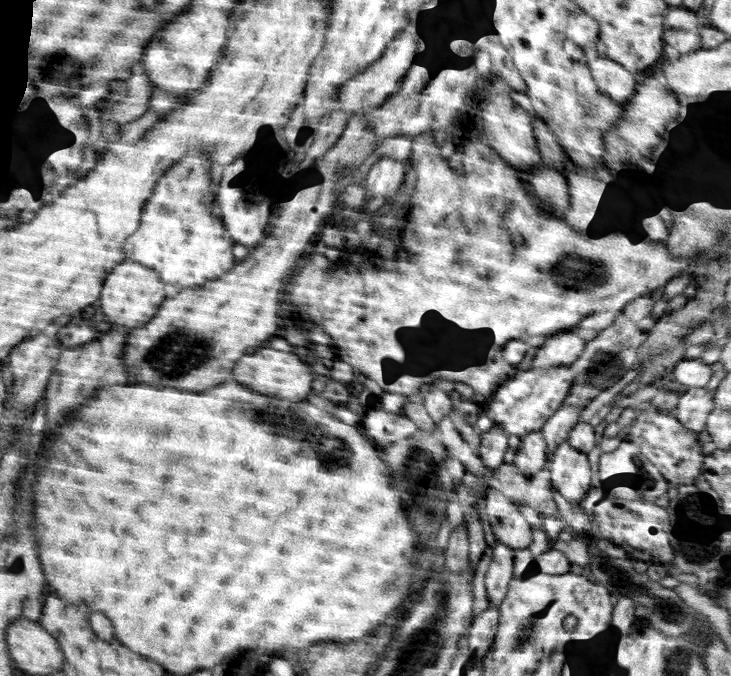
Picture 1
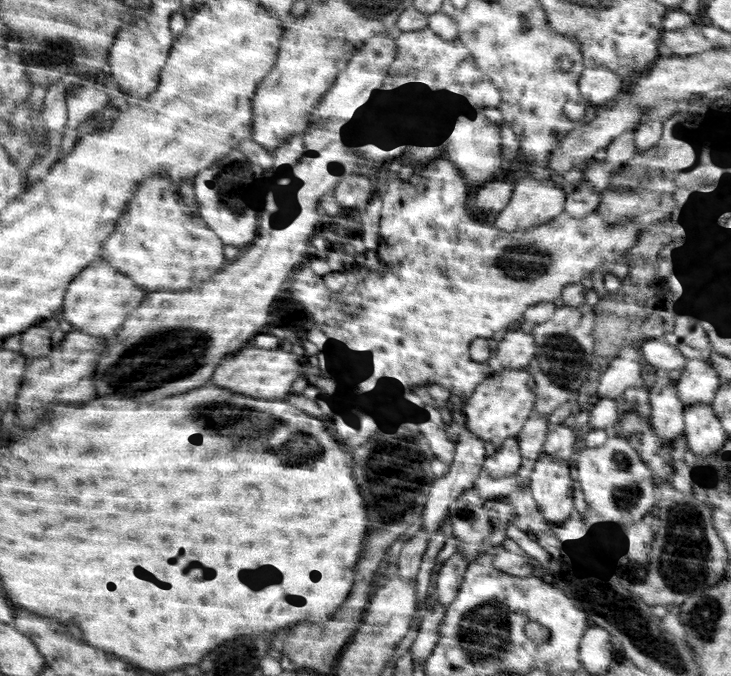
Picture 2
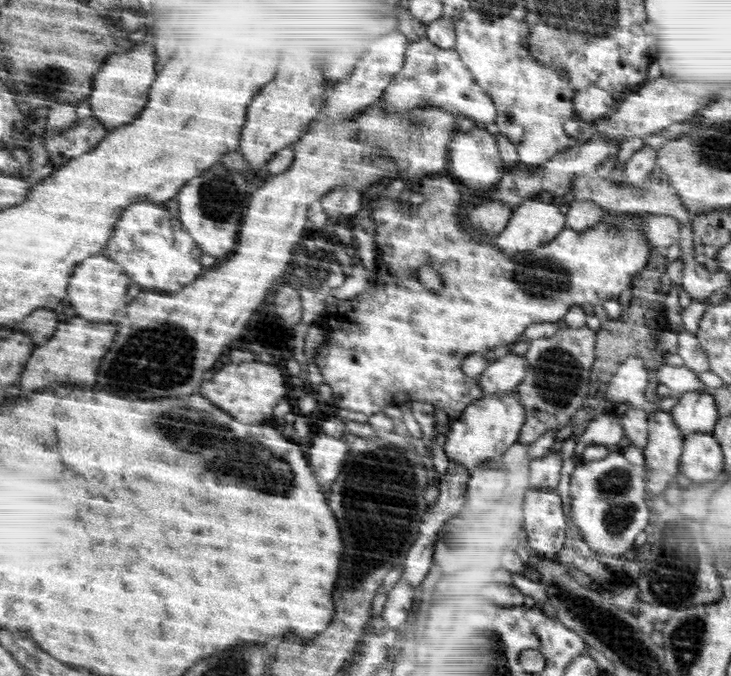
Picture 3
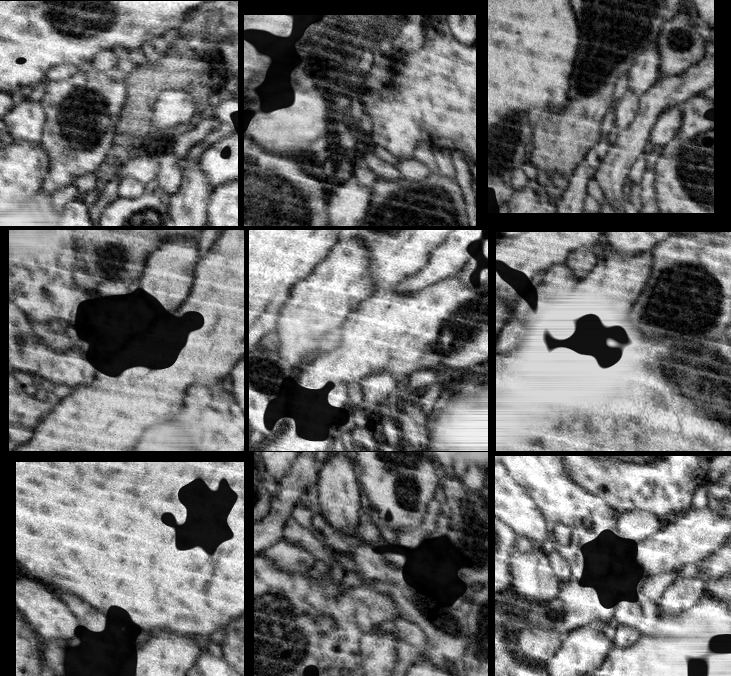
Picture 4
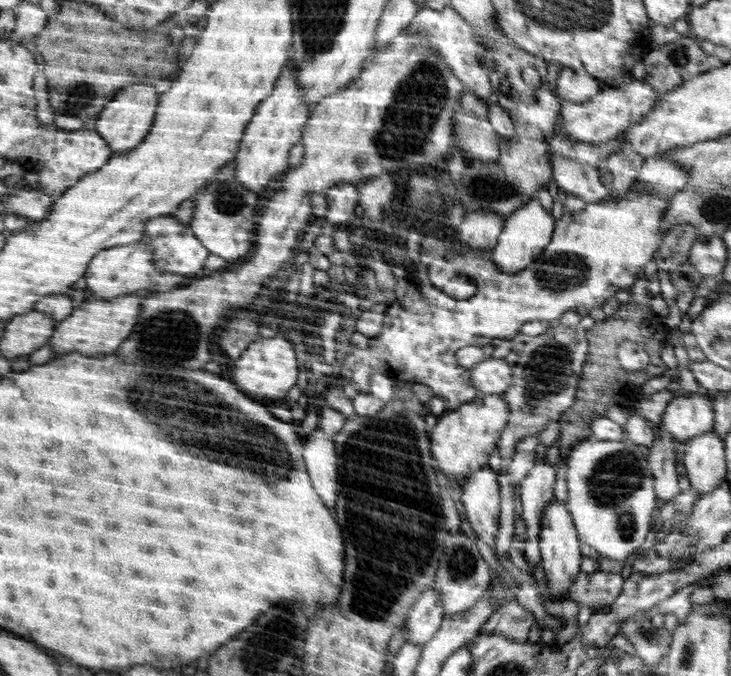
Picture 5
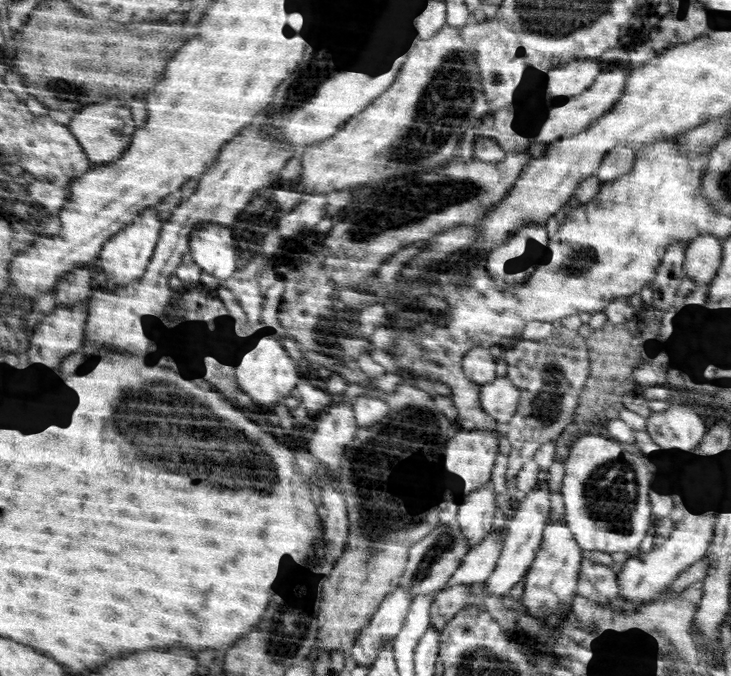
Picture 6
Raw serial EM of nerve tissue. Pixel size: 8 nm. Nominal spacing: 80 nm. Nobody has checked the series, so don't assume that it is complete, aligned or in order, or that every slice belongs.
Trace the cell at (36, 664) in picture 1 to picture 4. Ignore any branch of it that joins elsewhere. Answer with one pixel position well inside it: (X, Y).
(50, 616)

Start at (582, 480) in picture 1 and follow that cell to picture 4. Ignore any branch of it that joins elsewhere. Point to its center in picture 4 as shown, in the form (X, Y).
(338, 486)

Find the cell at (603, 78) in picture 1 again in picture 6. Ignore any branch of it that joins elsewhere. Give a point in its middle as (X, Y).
(576, 78)

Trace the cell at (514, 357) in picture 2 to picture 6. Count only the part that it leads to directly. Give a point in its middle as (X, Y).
(500, 398)

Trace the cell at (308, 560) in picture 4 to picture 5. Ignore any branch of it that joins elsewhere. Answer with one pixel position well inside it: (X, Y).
(511, 621)

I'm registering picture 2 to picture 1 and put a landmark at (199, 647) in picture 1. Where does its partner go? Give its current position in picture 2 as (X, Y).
(183, 646)

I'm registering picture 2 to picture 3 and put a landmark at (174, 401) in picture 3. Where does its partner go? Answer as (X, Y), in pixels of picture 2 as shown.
(187, 391)

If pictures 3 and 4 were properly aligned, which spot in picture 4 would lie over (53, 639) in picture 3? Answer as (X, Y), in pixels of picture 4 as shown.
(99, 588)

